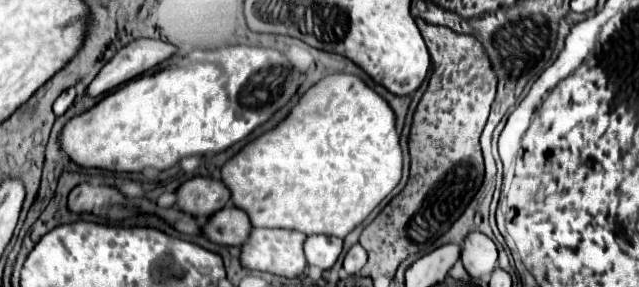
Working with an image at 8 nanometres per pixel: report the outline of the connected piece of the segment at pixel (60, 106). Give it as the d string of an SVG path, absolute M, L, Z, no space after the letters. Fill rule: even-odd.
M69 87L69 89L65 89L65 91L55 99L55 103L53 103L53 113L55 113L57 117L63 115L63 113L71 107L73 101L75 101L75 89Z

